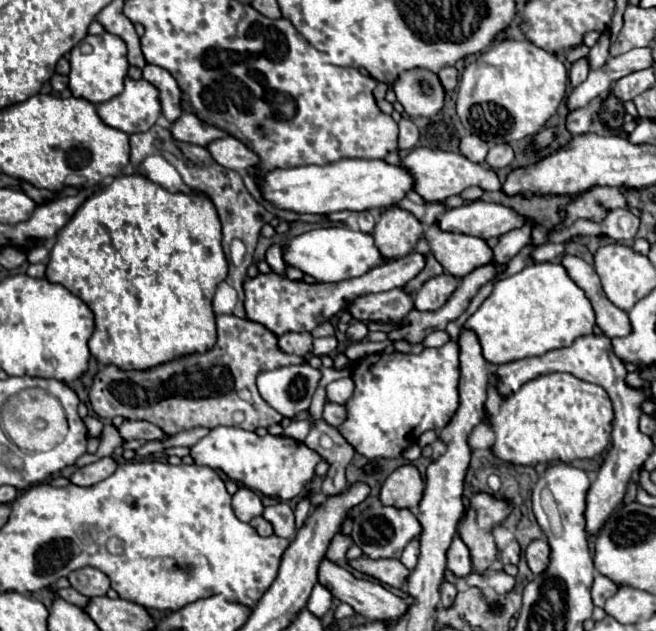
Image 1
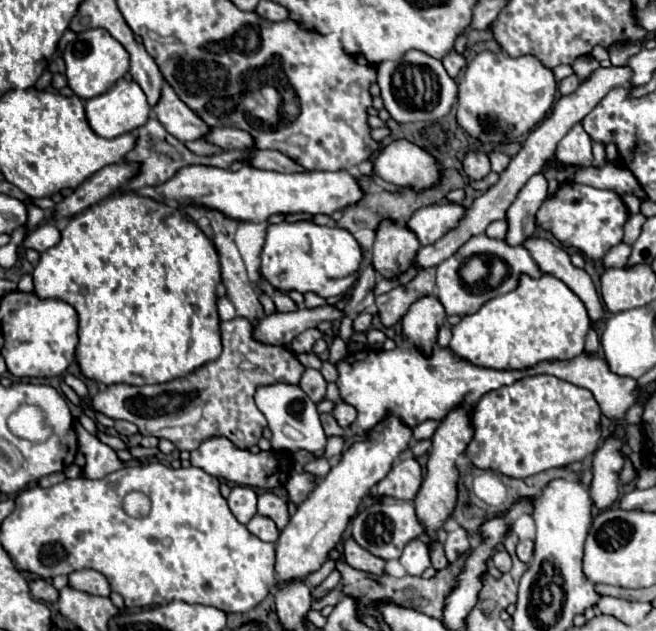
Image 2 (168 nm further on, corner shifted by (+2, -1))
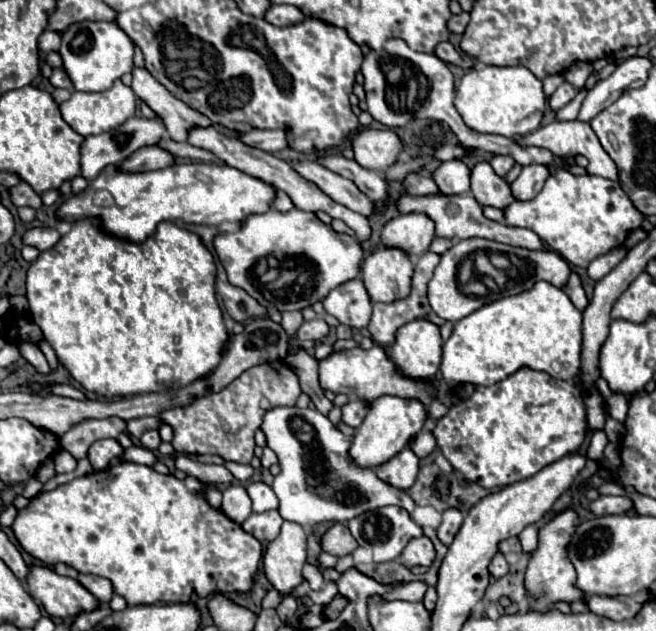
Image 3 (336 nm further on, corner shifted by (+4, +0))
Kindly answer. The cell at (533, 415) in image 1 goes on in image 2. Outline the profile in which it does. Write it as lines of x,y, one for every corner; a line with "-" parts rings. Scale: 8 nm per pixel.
551,374
525,376
513,382
511,386
503,386
499,390
487,392
471,408
469,418
473,426
473,438
465,448
465,456
471,460
475,468
493,470
511,478
529,478
549,468
579,462
597,450
597,444
601,438
601,432
599,432
601,410
593,394
589,394
589,390
585,388
579,388

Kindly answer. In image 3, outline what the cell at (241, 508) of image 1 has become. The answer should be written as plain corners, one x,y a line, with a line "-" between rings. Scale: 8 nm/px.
231,485
223,491
223,513
233,519
235,523
243,523
251,515
251,499
247,495
247,489
241,485

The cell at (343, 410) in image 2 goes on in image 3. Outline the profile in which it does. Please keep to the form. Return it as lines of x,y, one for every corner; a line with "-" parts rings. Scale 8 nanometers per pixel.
351,399
347,405
341,407
341,411
343,411
343,423
347,423
349,427
359,427
369,411
369,403
361,399

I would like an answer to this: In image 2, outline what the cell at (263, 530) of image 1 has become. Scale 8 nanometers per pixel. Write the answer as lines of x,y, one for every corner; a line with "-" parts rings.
255,514
251,520
249,520
249,524
247,524
247,530
251,532
251,534
255,534
257,538
261,538
263,542
277,542
277,538
279,538
279,528
275,526
275,522
271,520
271,518
267,518
267,516
261,516
261,514

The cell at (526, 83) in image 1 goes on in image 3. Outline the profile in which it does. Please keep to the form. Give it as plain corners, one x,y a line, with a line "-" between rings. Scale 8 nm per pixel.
483,65
481,69
469,69
455,93
455,107
469,129
503,137
527,135
539,129
545,103
547,97
543,93
543,83
523,65

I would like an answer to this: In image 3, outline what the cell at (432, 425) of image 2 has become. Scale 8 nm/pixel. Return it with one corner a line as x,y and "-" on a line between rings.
537,281
531,289
523,293
483,305
483,309
477,309
457,321
451,337
443,343
439,395
427,407
427,415
433,421
443,417
453,401
449,391
459,383
473,383
477,387
485,387
507,379
523,367
545,371
555,379
571,379
581,367
581,329
581,311
575,309
563,289
547,281

